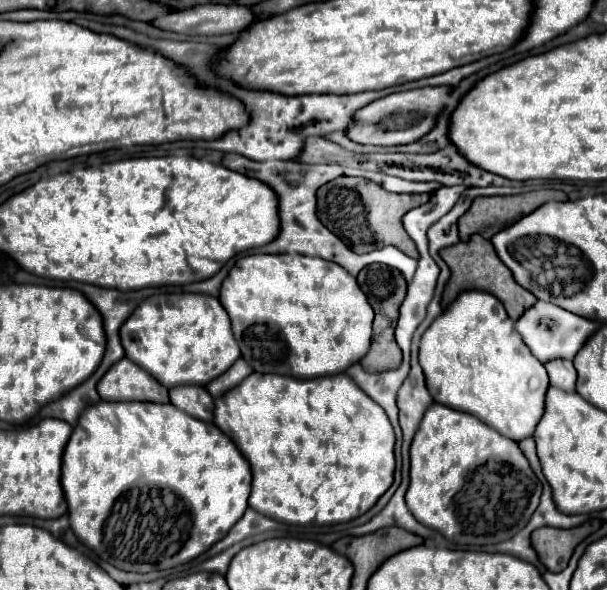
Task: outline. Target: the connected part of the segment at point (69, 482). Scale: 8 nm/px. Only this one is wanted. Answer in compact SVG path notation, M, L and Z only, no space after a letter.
M97 402L79 418L79 424L75 426L65 452L63 452L63 468L61 468L61 486L65 500L69 504L69 522L71 528L81 544L85 544L89 550L93 550L101 560L117 566L119 570L127 572L151 572L151 570L167 570L175 568L179 564L187 564L205 550L209 550L215 542L219 542L229 528L241 518L241 514L247 510L247 498L251 492L251 470L249 462L243 458L243 454L237 450L237 446L225 436L221 430L217 430L211 422L201 422L183 410L177 410L173 404L155 404L155 402Z

